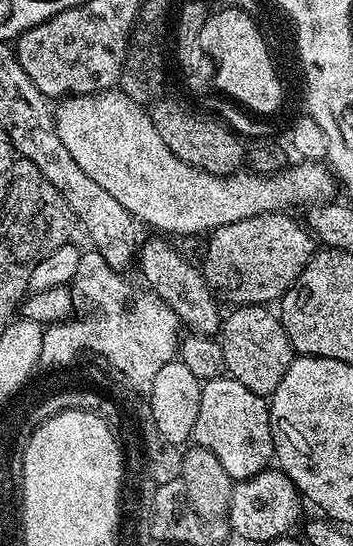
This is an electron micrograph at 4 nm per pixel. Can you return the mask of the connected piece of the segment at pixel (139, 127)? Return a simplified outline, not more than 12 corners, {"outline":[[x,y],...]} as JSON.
{"outline":[[115,90],[54,126],[137,222],[193,236],[334,199],[321,162],[213,176]]}

